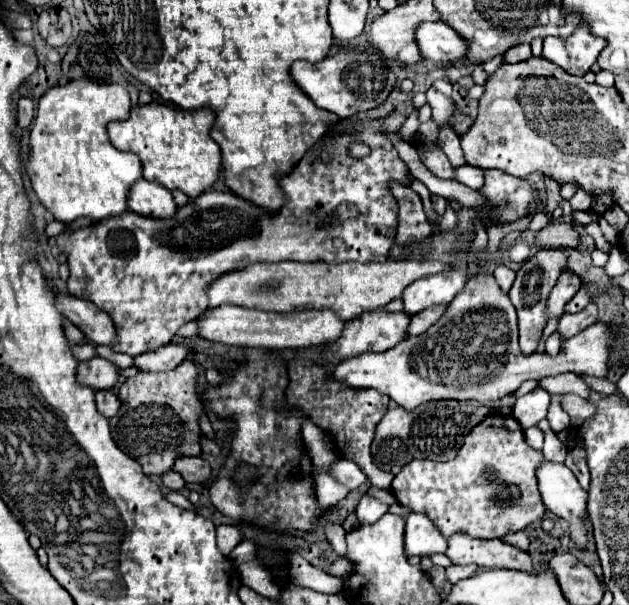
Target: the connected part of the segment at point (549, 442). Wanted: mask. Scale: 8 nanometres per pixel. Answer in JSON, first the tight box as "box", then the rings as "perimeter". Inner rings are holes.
{"box":[538,420,568,464],"perimeter":[[[544,420],[544,422],[540,422],[538,426],[540,426],[542,430],[546,430],[544,448],[542,448],[544,458],[546,458],[546,460],[552,460],[552,462],[556,462],[556,464],[564,464],[564,460],[566,460],[566,452],[568,452],[566,444],[564,444],[564,442],[560,442],[560,440],[556,438],[556,434],[546,426],[546,420]]]}

